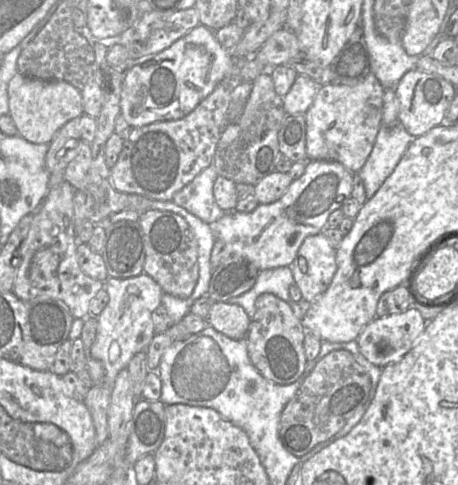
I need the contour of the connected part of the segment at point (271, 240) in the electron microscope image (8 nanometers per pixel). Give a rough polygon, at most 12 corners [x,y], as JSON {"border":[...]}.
{"border":[[309,160],[283,196],[229,211],[215,239],[260,271],[290,266],[351,197],[353,174]]}

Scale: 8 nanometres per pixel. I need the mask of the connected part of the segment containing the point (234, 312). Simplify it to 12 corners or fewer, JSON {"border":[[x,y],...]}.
{"border":[[214,302],[206,320],[233,340],[246,337],[250,318],[228,302]]}

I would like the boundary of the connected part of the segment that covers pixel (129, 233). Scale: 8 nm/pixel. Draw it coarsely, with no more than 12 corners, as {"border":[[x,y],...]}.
{"border":[[138,222],[105,228],[108,277],[143,273],[145,251]]}

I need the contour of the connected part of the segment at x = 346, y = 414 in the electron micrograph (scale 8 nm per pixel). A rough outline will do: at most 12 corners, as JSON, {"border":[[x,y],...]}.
{"border":[[346,350],[317,362],[280,416],[285,449],[303,456],[369,397]]}

